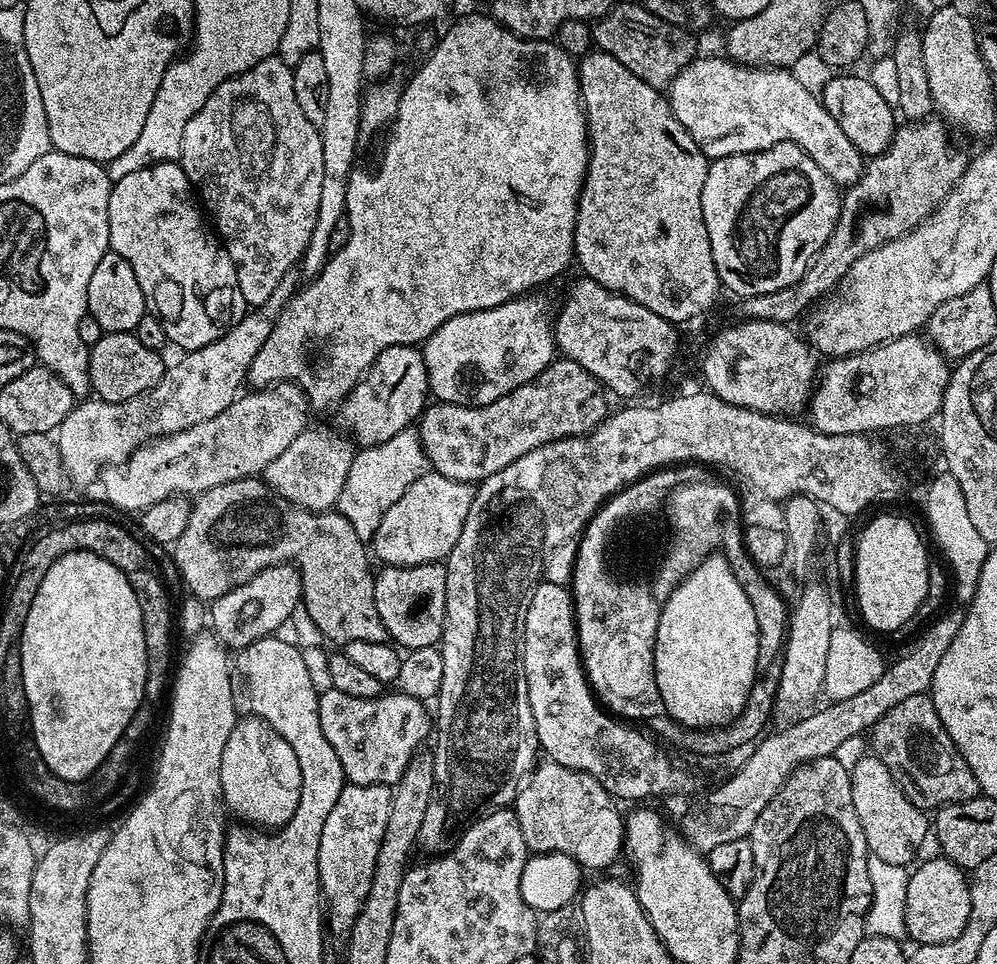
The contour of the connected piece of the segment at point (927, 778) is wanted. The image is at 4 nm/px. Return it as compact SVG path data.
M931 695L903 696L895 704L889 704L886 711L881 712L878 719L871 725L874 755L883 762L886 770L890 770L892 781L900 789L904 799L921 810L935 810L944 804L958 800L972 800L981 795L980 787L972 773L960 759L955 748L946 739L940 726L940 719L932 706Z

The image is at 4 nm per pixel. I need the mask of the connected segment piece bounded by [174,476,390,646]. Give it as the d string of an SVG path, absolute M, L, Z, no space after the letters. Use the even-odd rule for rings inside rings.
M246 476L199 493L197 500L200 501L196 500L191 505L185 532L174 543L176 568L180 571L185 586L189 588L188 592L200 601L211 602L222 598L230 590L237 588L239 584L244 584L250 578L254 578L254 574L258 574L263 568L269 568L281 562L295 562L298 565L302 581L302 608L308 611L313 626L322 635L337 640L337 645L340 646L350 643L351 640L358 642L387 641L390 633L384 625L384 619L380 616L379 606L376 604L376 576L374 571L372 572L371 566L368 565L369 549L368 552L364 549L367 548L365 541L360 539L354 526L350 526L350 522L346 522L346 518L339 512L335 510L307 512L305 508L284 506L281 507L279 515L279 524L284 524L284 528L280 528L280 536L276 536L276 540L272 540L272 548L264 548L264 552L238 552L234 546L223 548L220 545L219 536L232 536L236 532L235 518L224 516L228 512L228 504L243 509L254 502L260 496L260 492L270 492L263 479Z

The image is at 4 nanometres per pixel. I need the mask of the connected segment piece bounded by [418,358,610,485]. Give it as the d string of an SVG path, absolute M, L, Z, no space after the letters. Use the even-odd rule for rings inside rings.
M556 358L537 379L518 386L510 394L495 400L493 404L469 406L443 402L429 403L418 417L420 443L424 446L424 455L428 457L429 465L437 474L471 485L472 480L480 480L483 476L495 477L518 458L541 448L543 444L564 440L568 436L591 433L610 412L603 395L605 396L605 393L600 381L595 380L582 365L567 358Z

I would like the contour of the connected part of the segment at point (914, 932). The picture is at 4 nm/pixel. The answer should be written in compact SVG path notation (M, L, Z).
M947 858L939 859L928 860L921 868L913 867L908 877L908 885L904 888L906 936L907 939L912 939L911 943L916 946L950 942L951 939L962 934L970 916L970 880L965 869L953 864Z

